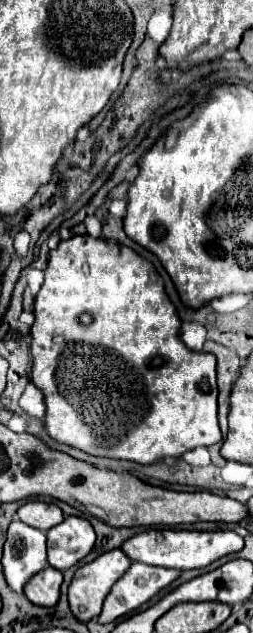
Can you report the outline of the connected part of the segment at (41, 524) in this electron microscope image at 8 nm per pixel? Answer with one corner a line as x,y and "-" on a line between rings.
28,501
18,509
18,517
20,517
20,521
24,521
30,527
36,527
40,531
48,531
50,527
58,525
64,519
64,513
54,503

